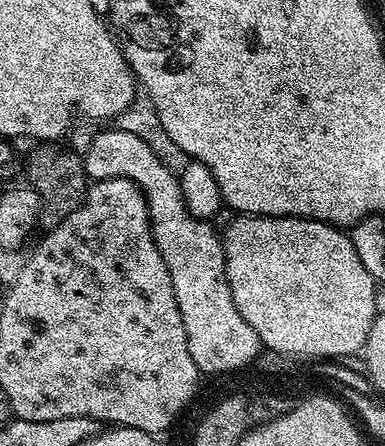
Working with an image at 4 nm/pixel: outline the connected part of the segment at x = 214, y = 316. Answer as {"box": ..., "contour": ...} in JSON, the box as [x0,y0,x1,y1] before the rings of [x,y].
{"box":[83,128,263,376],"contour":[[[120,128],[99,131],[90,140],[89,147],[83,151],[83,159],[86,179],[129,178],[139,187],[146,202],[149,203],[149,224],[153,239],[159,248],[159,256],[163,256],[163,264],[167,264],[167,272],[175,288],[175,300],[179,304],[179,316],[183,316],[183,328],[187,332],[187,348],[191,352],[191,360],[195,360],[198,371],[205,376],[229,376],[227,374],[232,370],[241,370],[251,364],[253,366],[258,361],[258,355],[261,354],[263,347],[255,328],[251,328],[251,324],[247,324],[247,320],[239,316],[239,308],[235,308],[235,300],[231,300],[222,239],[206,219],[197,218],[189,211],[183,200],[181,179],[175,173],[174,167],[164,162],[150,146],[143,144],[143,140],[135,136],[135,132],[127,132]]]}

